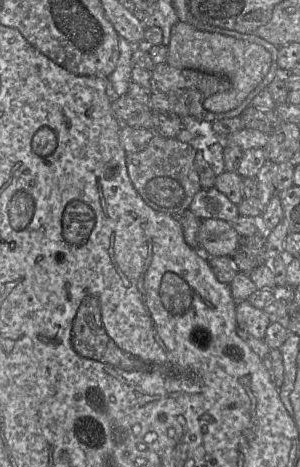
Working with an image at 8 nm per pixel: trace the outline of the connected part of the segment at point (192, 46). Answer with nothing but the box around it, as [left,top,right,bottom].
[166,21,271,113]

